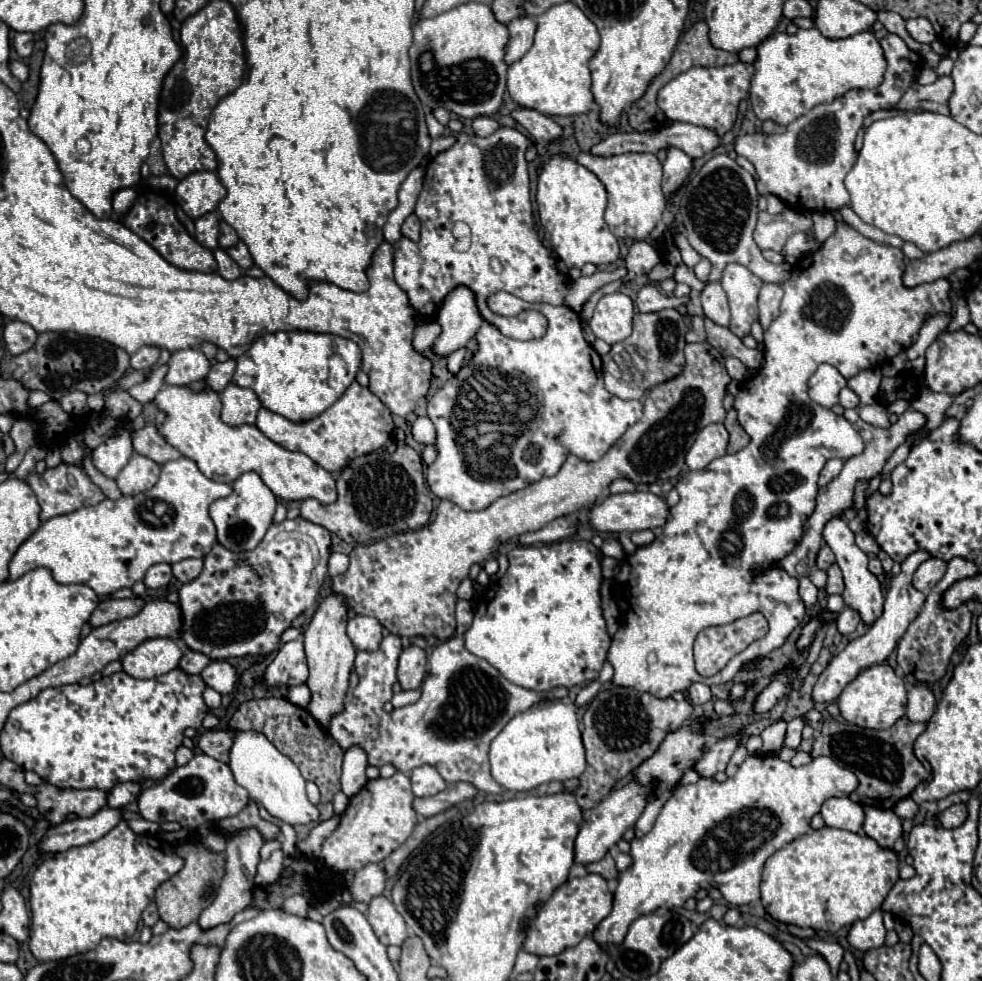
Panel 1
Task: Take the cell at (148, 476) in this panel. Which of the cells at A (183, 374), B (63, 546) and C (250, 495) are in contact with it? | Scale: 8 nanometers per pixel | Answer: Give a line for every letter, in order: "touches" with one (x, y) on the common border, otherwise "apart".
A: apart
B: touches (146, 489)
C: apart

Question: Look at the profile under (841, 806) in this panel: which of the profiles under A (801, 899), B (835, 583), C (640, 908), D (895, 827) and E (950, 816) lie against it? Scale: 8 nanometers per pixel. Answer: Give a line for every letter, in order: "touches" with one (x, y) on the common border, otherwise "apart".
A: touches (843, 829)
B: apart
C: touches (830, 797)
D: touches (863, 819)
E: apart

